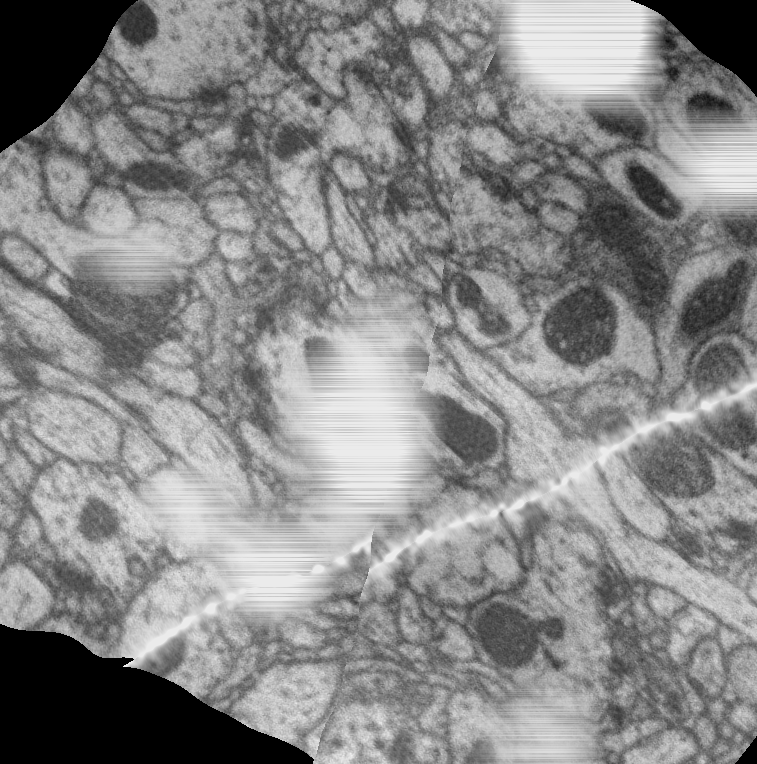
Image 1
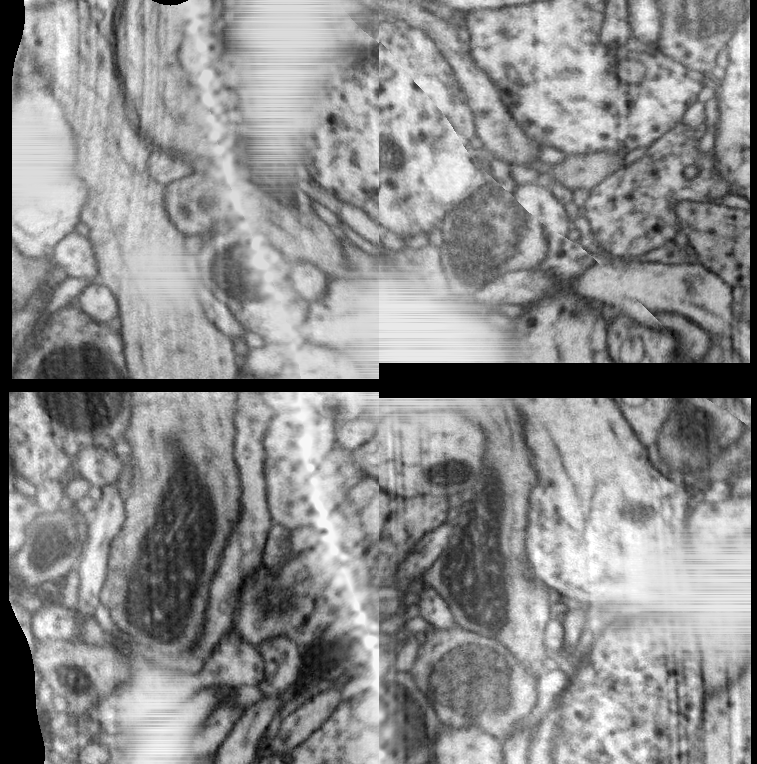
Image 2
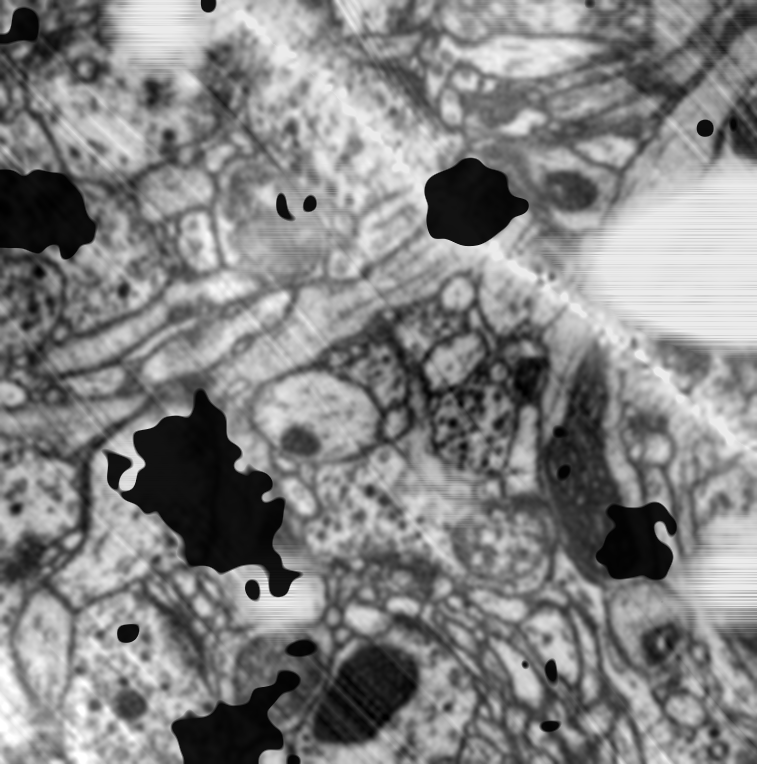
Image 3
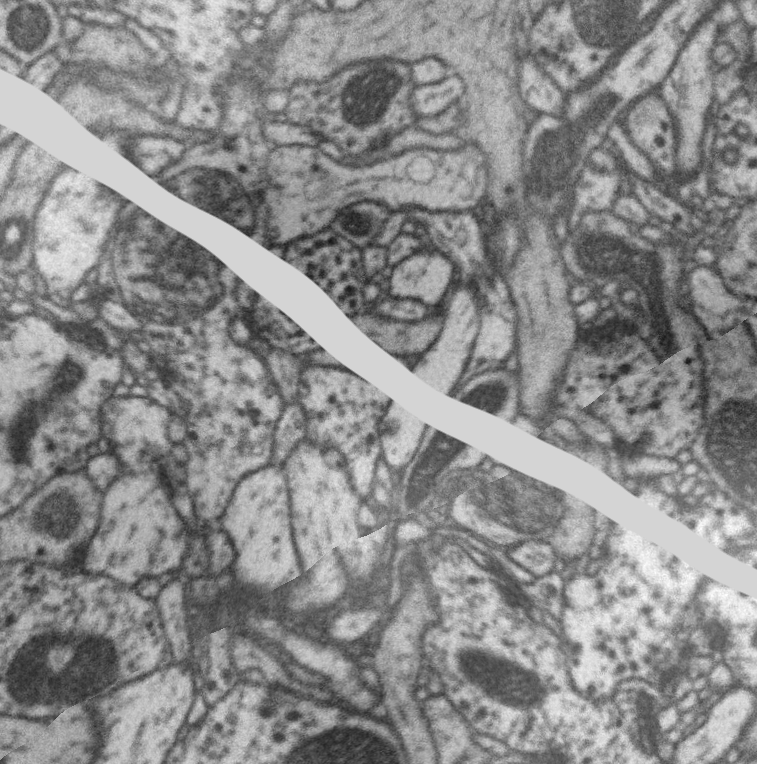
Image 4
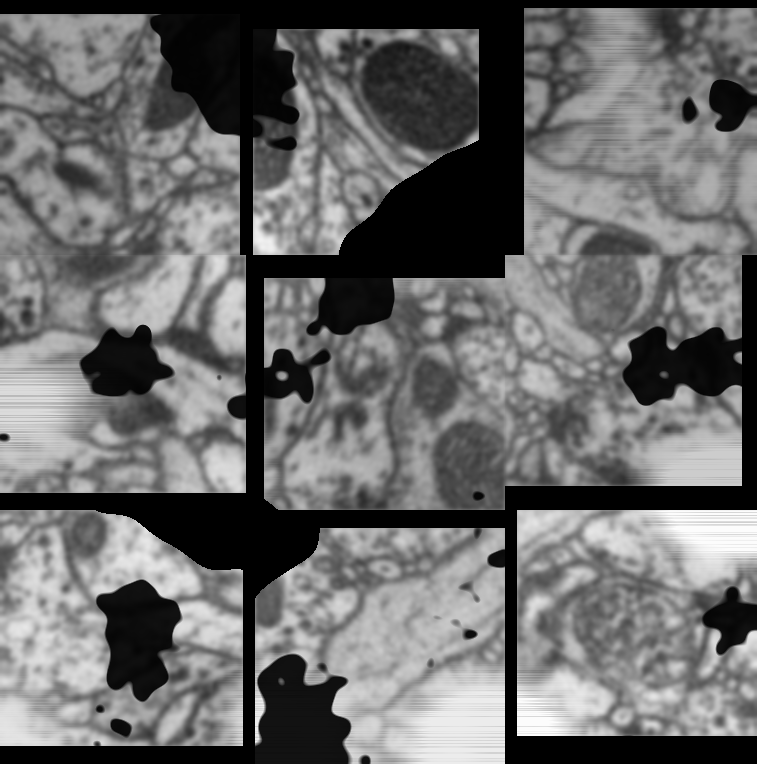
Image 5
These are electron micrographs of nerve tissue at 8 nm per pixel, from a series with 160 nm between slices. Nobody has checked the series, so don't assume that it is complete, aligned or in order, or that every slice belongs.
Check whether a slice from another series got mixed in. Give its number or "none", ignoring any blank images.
1

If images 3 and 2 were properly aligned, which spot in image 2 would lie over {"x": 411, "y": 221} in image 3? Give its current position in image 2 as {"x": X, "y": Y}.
{"x": 358, "y": 231}

